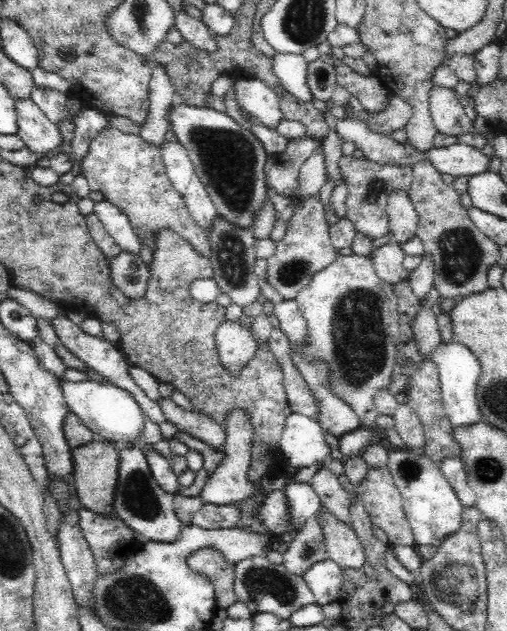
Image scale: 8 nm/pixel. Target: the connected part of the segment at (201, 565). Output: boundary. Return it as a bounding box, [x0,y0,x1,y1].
[187,549,237,609]

